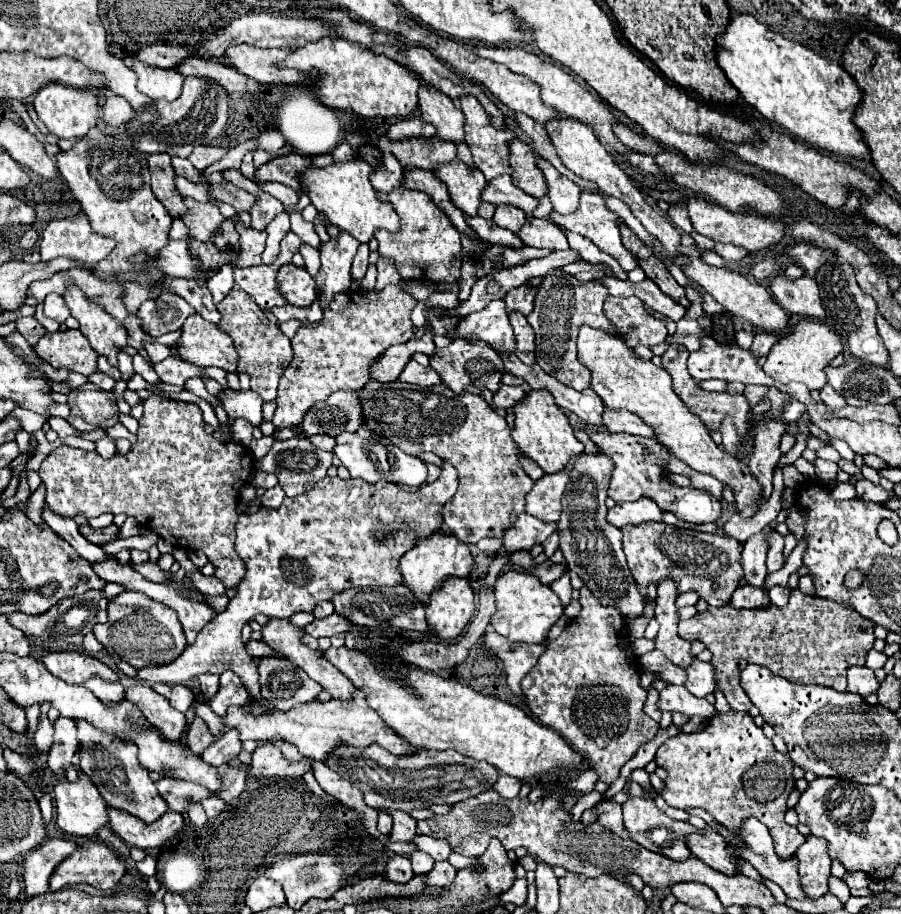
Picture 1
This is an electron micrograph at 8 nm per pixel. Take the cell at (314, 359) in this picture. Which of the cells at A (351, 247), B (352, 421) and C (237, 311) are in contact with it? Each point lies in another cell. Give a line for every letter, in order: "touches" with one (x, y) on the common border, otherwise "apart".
A: touches (335, 295)
B: touches (321, 401)
C: touches (284, 368)

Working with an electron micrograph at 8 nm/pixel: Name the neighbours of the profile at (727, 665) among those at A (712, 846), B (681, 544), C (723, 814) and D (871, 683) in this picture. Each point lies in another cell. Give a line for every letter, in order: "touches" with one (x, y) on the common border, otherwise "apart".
A: apart
B: touches (719, 606)
C: touches (739, 710)
D: touches (846, 674)

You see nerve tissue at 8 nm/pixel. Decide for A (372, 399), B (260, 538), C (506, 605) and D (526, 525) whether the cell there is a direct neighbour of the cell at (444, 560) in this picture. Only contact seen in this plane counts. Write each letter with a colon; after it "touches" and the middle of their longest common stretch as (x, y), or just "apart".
A: touches (461, 541)
B: touches (411, 549)
C: apart
D: apart

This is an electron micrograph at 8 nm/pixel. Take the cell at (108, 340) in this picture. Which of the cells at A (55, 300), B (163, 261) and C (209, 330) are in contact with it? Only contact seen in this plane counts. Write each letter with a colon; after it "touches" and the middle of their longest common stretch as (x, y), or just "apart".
A: touches (66, 304)
B: apart
C: apart

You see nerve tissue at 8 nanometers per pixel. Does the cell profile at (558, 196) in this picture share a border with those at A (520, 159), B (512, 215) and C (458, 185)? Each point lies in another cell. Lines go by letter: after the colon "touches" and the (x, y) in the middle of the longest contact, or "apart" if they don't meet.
A: touches (542, 175)
B: apart
C: apart

